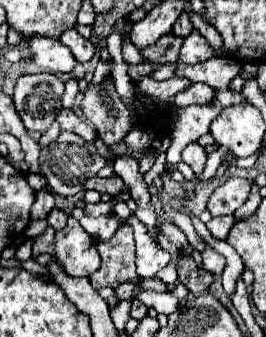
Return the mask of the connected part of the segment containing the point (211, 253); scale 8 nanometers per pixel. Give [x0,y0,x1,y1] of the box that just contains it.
[201,247,225,275]

